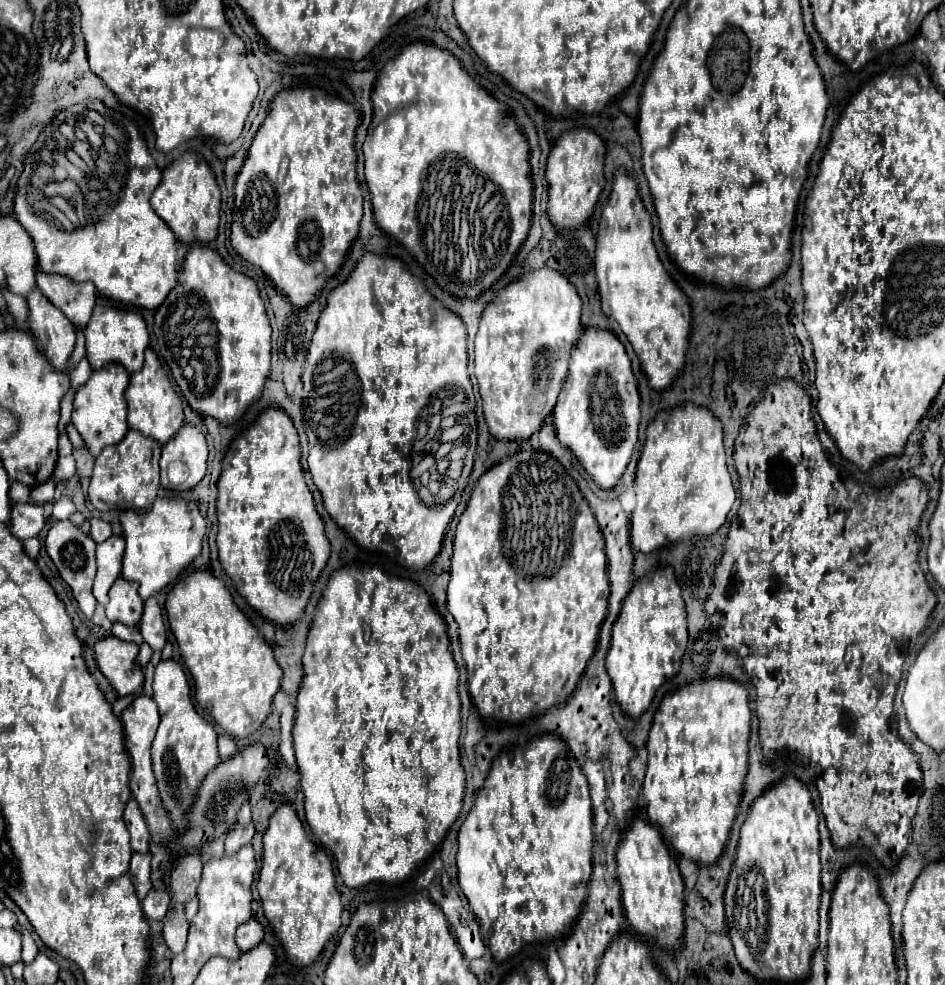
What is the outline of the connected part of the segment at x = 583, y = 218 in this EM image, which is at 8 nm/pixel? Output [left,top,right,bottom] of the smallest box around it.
[546,130,606,230]

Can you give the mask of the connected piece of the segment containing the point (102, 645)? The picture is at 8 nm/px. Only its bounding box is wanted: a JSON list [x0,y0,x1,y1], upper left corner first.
[94,636,144,696]

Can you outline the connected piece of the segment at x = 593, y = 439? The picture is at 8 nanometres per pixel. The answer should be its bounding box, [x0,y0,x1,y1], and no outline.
[552,328,640,490]

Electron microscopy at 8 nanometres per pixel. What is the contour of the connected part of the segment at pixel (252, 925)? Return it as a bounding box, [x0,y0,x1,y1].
[236,918,264,950]

